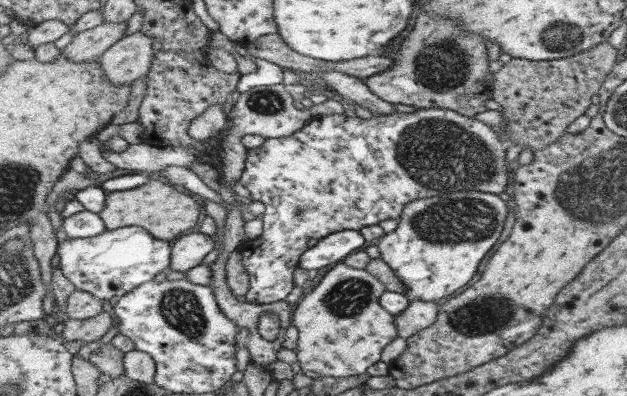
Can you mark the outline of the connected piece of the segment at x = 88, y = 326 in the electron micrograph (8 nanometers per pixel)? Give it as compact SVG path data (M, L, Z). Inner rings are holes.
M101 312L97 317L89 319L69 319L65 323L61 337L66 341L83 341L85 344L97 341L97 339L105 337L109 333L109 329L113 327L113 316L114 314L111 312Z

